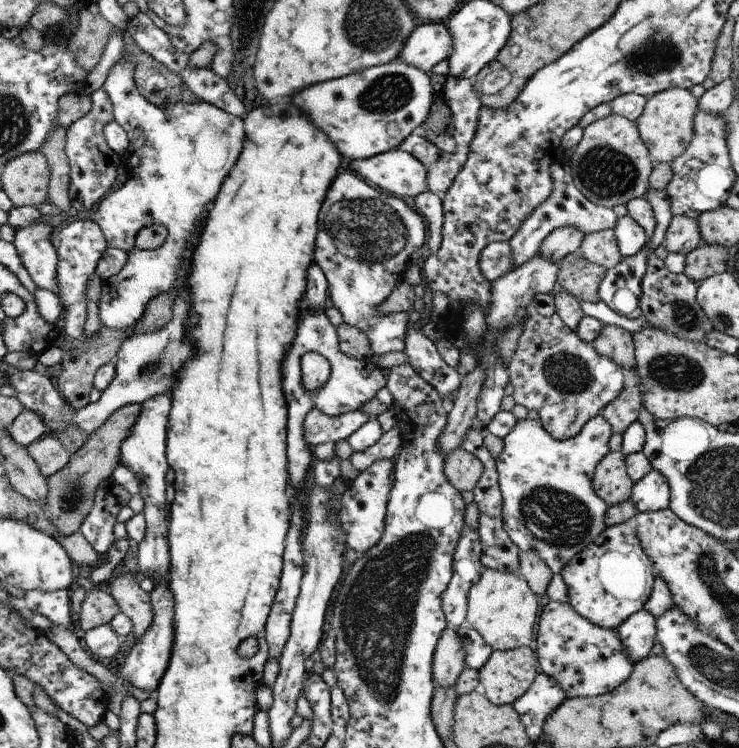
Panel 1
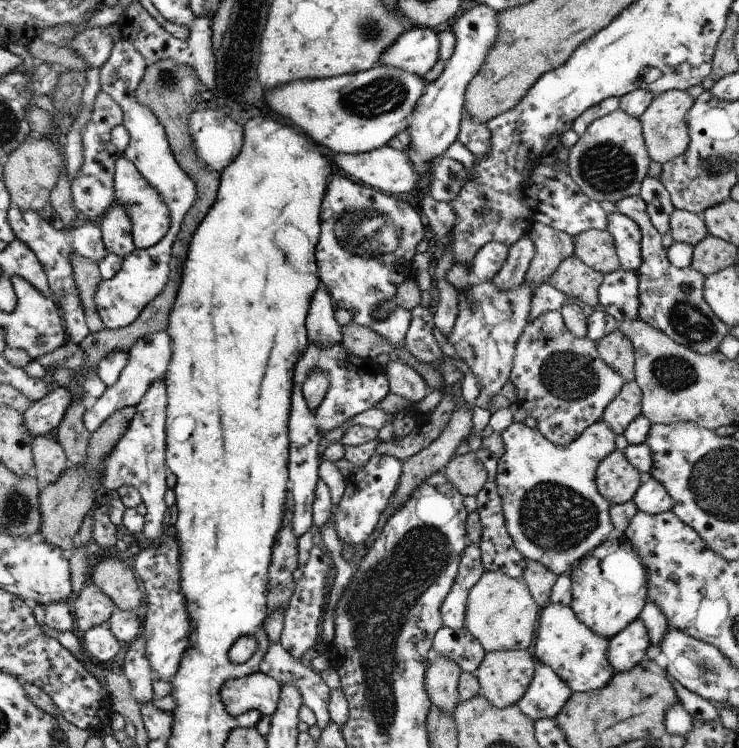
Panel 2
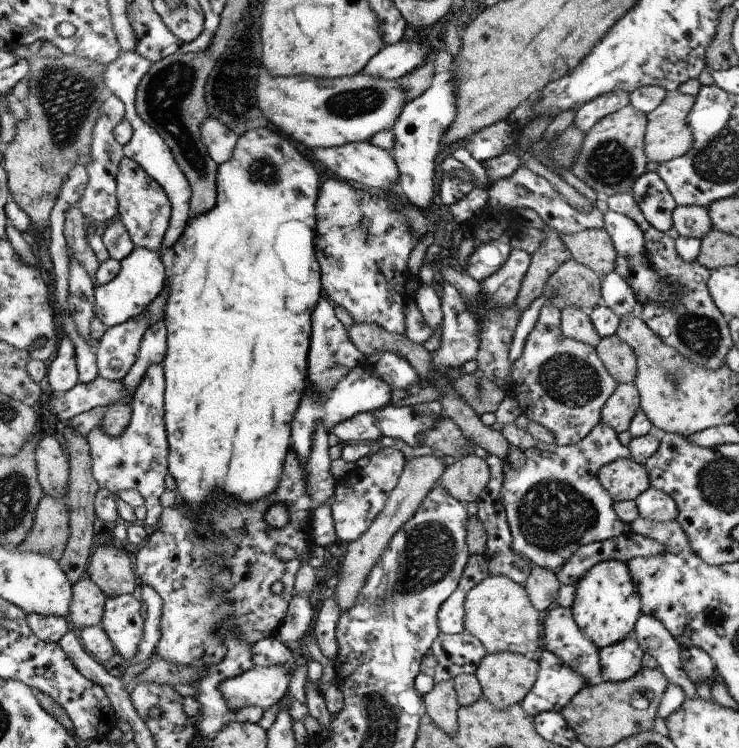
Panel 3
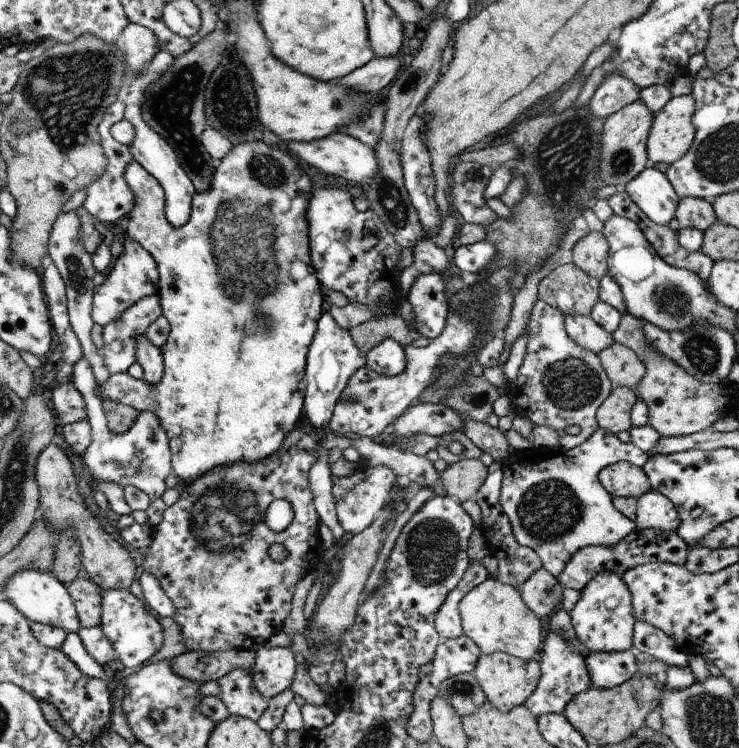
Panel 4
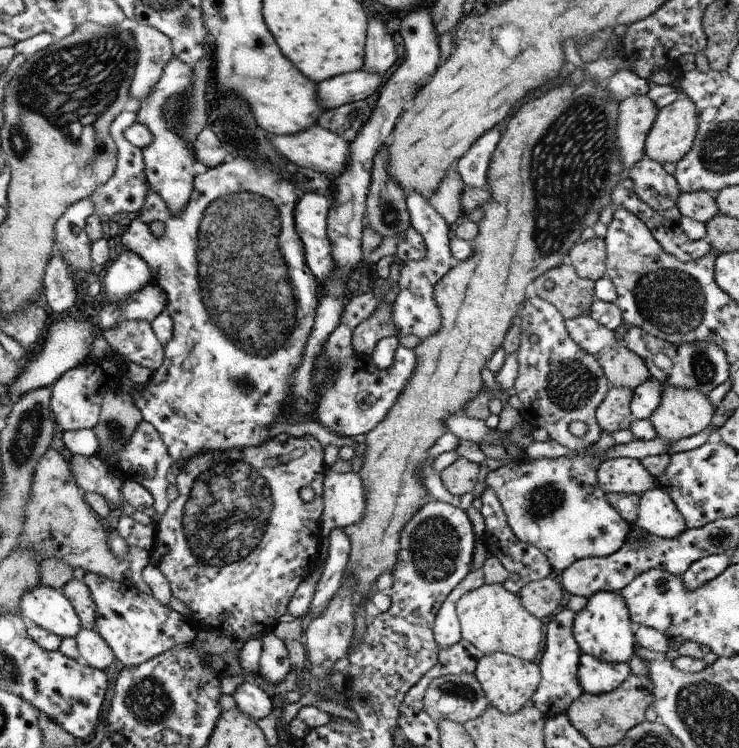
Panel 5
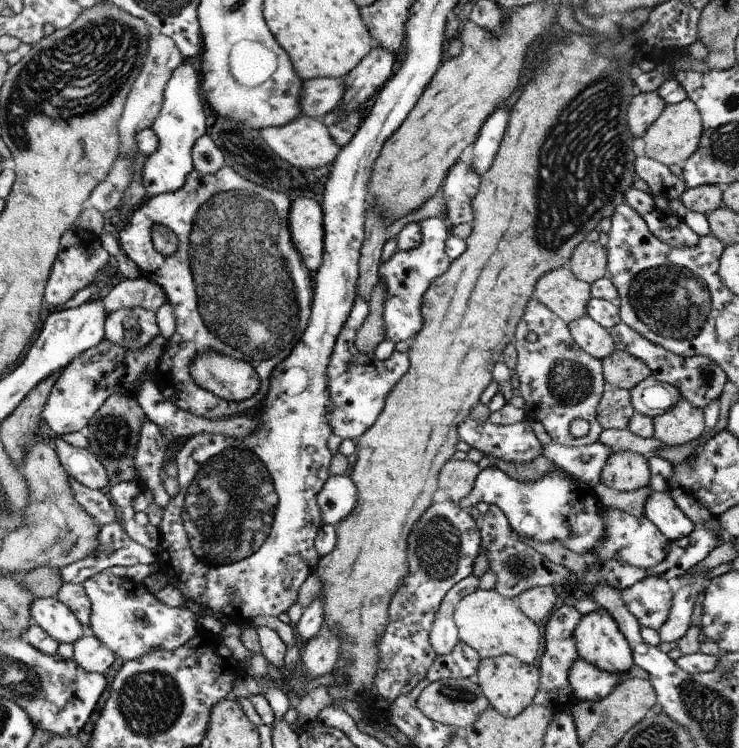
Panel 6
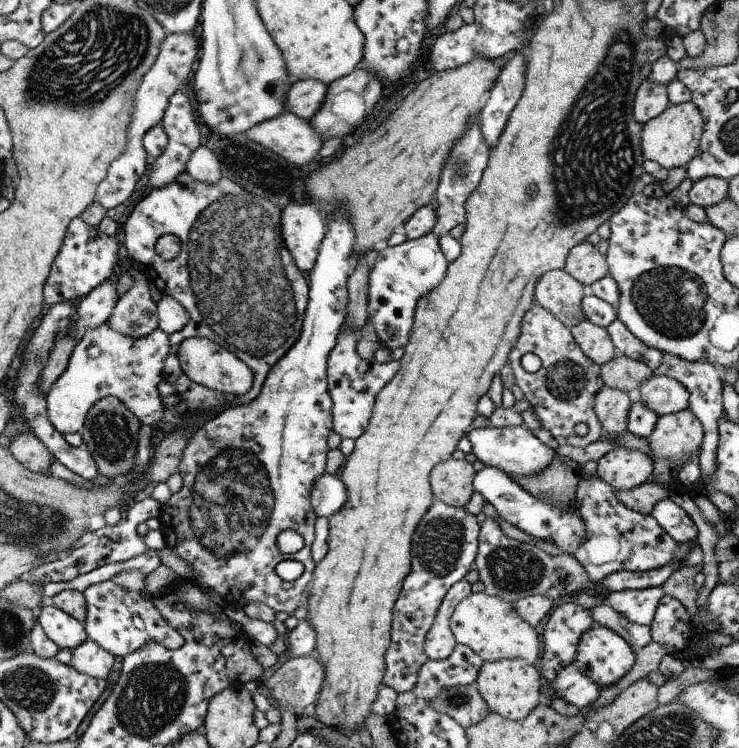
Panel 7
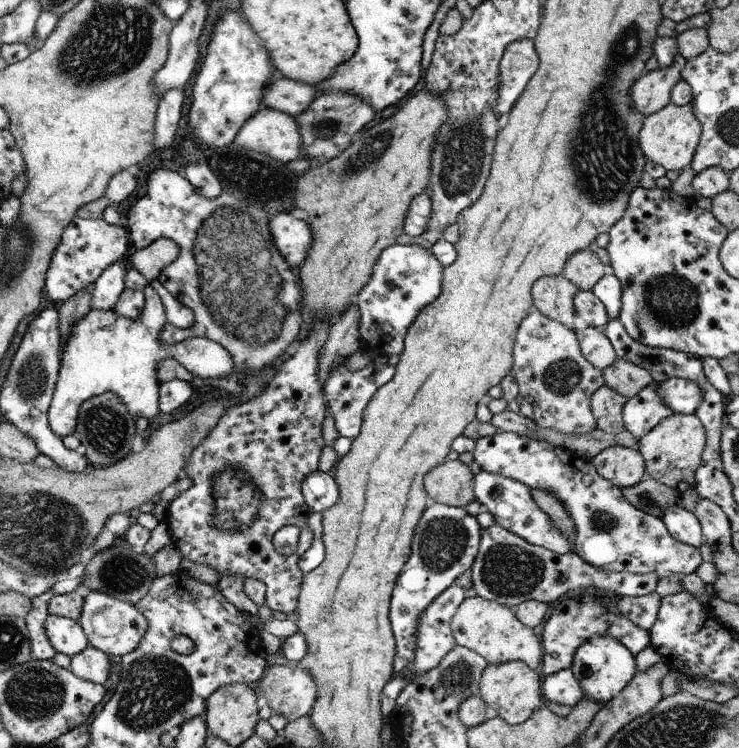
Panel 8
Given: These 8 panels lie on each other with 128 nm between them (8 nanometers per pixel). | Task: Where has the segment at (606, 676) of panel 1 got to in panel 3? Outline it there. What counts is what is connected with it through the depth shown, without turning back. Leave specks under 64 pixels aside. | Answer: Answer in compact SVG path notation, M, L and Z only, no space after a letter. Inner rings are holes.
M552 608L544 619L542 648L557 654L589 684L599 681L599 650L578 628L571 608Z

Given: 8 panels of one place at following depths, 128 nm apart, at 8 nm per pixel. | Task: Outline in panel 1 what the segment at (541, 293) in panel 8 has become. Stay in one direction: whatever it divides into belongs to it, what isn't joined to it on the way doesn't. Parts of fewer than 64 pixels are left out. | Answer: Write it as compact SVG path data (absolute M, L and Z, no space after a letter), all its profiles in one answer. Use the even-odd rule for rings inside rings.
M580 251L567 254L558 265L557 282L562 290L585 301L599 301L599 284L607 271L603 266L587 261Z

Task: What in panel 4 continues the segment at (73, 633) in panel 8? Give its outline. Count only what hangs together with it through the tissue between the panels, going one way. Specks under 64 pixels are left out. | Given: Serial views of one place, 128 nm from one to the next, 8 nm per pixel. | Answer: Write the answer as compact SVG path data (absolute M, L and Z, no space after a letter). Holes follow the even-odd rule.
M26 569L14 574L5 584L7 600L10 600L32 623L42 623L65 630L67 634L77 633L80 629L80 618L73 603L73 597L66 585L52 577L50 572Z

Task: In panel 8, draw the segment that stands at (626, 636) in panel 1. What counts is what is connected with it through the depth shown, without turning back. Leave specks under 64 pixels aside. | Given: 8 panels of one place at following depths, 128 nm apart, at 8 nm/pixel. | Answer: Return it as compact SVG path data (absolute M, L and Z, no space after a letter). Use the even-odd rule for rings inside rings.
M571 668L545 675L542 694L545 703L556 702L569 704L572 707L585 698L578 681L573 677Z

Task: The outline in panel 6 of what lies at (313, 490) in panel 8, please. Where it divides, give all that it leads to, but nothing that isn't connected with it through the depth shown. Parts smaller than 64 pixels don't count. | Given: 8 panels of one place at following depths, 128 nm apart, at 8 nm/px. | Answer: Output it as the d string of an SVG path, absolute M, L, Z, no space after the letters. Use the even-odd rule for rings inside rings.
M348 474L329 475L316 495L323 522L334 526L346 518L346 514L356 506L356 494L357 488Z

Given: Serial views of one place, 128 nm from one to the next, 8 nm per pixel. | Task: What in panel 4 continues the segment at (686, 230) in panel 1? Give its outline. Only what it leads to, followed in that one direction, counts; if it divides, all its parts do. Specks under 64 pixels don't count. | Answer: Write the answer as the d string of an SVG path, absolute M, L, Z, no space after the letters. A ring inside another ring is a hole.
M698 197L681 198L675 217L680 223L681 228L694 227L702 232L717 221L712 200Z

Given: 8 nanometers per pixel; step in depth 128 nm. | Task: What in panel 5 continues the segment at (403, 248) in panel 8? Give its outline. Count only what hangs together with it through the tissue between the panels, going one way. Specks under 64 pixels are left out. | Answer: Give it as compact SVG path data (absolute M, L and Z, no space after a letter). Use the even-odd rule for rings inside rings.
M410 193L407 196L411 226L422 236L426 254L420 260L407 260L401 264L391 314L399 338L414 334L422 340L439 329L441 315L438 306L435 305L434 285L457 263L449 247L450 227L446 225L445 218L442 218L427 200L418 193Z

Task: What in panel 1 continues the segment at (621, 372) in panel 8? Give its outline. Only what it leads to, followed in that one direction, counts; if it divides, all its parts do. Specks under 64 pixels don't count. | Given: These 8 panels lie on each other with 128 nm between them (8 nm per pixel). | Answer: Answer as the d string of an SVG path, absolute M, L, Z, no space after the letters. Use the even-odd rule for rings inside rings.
M605 325L592 342L595 351L626 370L635 368L633 334L615 325Z

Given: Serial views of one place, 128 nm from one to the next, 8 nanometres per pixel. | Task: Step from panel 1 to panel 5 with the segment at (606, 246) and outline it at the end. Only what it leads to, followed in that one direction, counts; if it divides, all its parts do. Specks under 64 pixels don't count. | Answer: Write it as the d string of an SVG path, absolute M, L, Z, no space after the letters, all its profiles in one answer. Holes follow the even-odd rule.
M596 237L576 243L568 258L580 278L597 281L606 276L606 255L605 240Z

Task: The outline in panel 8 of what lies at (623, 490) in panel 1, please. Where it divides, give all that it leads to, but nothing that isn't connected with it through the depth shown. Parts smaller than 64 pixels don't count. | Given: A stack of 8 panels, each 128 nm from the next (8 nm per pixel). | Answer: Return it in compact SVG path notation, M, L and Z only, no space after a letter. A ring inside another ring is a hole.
M621 445L602 450L591 461L600 476L621 489L638 484L647 474L640 451Z

